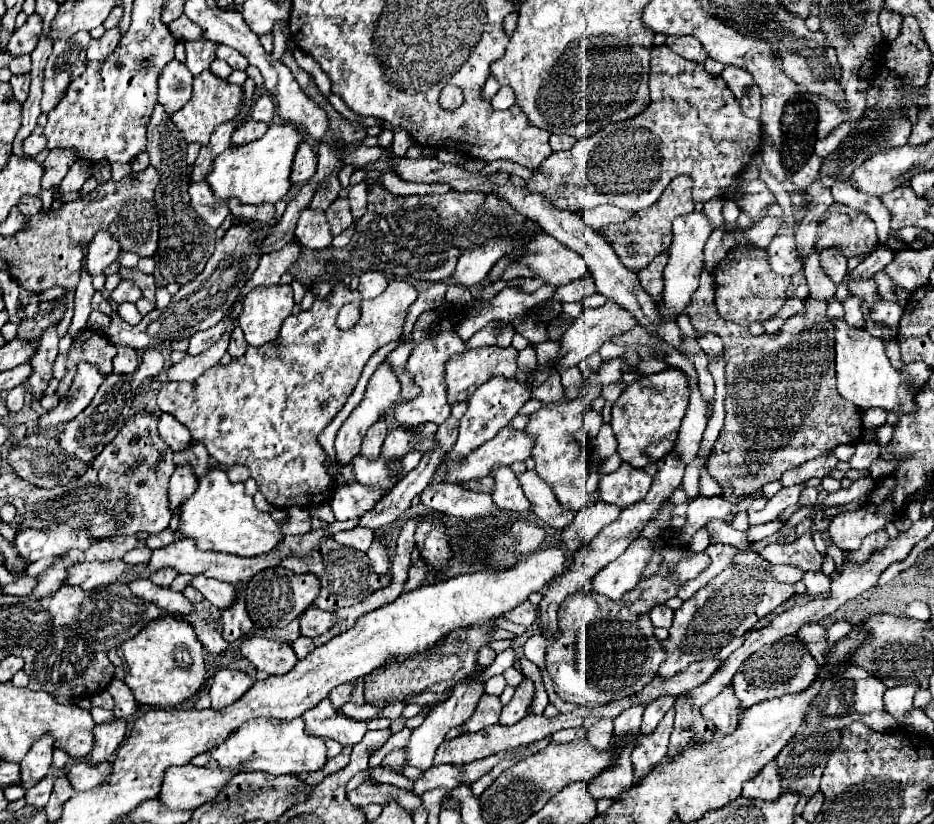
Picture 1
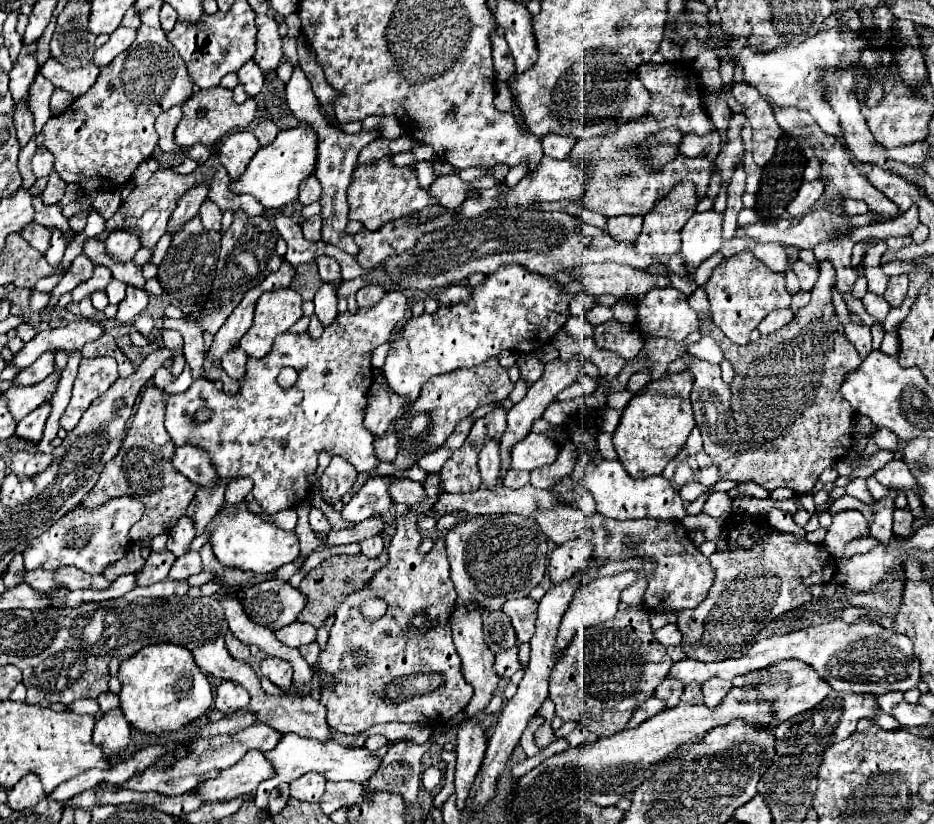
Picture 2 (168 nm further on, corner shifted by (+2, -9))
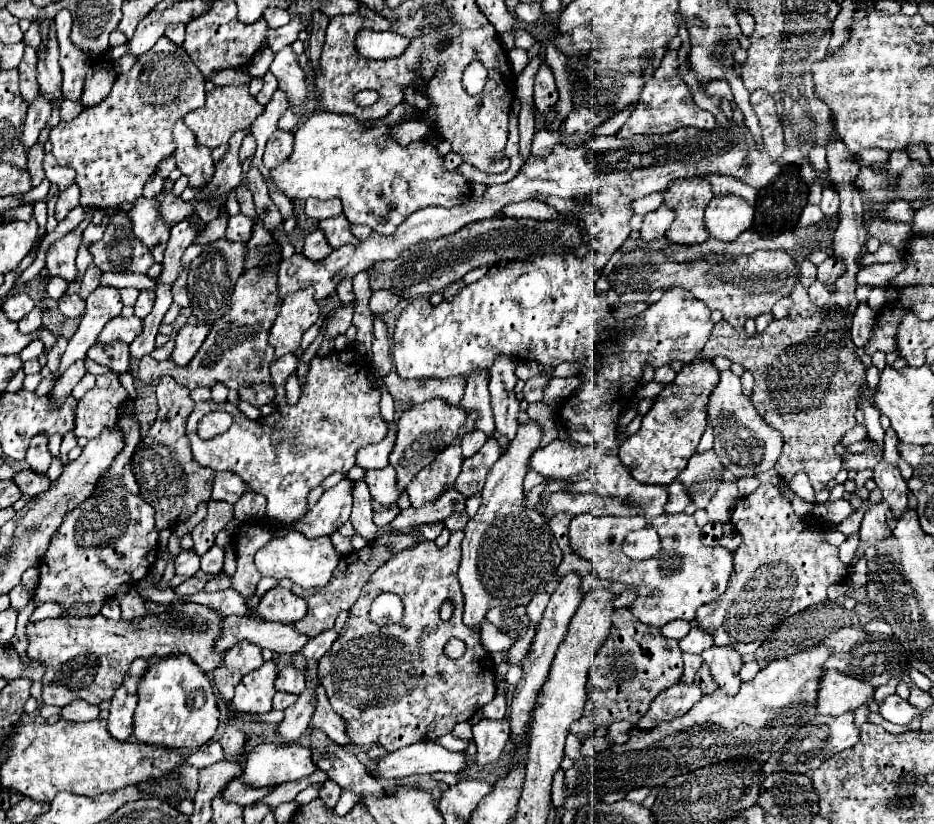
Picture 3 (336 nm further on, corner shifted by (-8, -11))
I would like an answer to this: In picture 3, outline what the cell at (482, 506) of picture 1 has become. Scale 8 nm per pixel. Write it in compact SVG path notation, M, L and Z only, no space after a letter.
M384 467L384 469L370 469L364 473L364 481L370 489L370 495L384 505L394 505L402 489L396 487L396 471L394 467Z

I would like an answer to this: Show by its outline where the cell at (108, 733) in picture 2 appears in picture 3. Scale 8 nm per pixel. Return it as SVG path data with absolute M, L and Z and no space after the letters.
M122 685L114 689L108 717L108 731L114 739L128 741L132 737L132 717L136 705L138 705L136 693L128 693Z

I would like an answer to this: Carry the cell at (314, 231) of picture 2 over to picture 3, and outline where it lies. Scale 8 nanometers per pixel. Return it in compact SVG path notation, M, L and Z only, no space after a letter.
M318 229L318 231L312 231L312 233L306 237L306 241L304 241L304 251L302 251L302 255L304 255L306 259L322 261L322 259L326 259L330 253L332 253L332 247L326 243L326 239L324 239L324 235L322 235L320 229Z

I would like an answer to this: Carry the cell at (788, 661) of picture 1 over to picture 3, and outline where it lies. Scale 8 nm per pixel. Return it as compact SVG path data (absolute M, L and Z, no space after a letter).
M826 671L818 695L818 713L838 717L846 711L856 711L860 705L874 701L876 687L870 681L856 679L842 671Z

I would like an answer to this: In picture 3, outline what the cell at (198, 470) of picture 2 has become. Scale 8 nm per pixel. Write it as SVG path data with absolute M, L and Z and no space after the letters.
M214 473L214 485L212 485L212 499L214 501L226 501L234 505L244 493L246 493L246 483L238 479L234 473Z

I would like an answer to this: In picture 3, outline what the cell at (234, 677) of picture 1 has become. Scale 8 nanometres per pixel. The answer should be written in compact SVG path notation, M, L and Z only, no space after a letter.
M274 659L266 661L258 669L250 671L236 687L232 707L242 713L268 713L268 711L272 711L272 697L276 693L274 691L276 675L278 675L278 671L276 671Z

